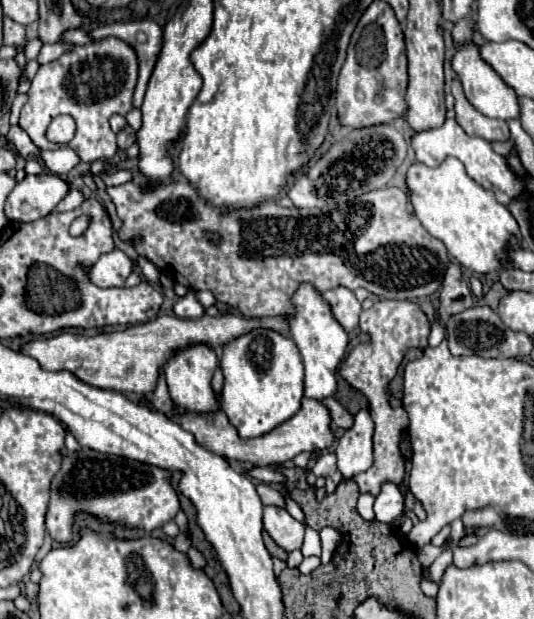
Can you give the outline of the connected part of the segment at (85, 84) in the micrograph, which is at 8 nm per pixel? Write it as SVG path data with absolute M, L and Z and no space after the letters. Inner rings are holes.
M105 38L101 42L85 44L85 46L75 46L71 54L63 54L59 60L49 62L39 66L35 78L31 80L29 88L29 100L21 108L21 118L19 126L31 136L31 140L41 148L41 150L55 150L59 146L67 146L77 152L81 162L95 162L95 160L109 160L117 152L117 140L113 130L109 128L109 118L111 114L127 114L133 108L133 90L137 84L137 56L129 44L125 44L119 38ZM59 114L69 114L75 124L77 132L75 138L69 144L51 144L45 138L45 130L49 122L59 116Z

